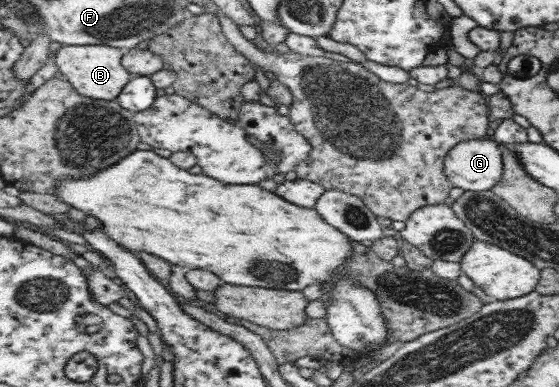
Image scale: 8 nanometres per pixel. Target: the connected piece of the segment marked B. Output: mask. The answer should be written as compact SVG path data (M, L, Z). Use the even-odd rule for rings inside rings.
M107 44L62 46L57 51L56 66L64 79L70 80L73 87L89 98L117 100L133 75L123 66L125 51Z

